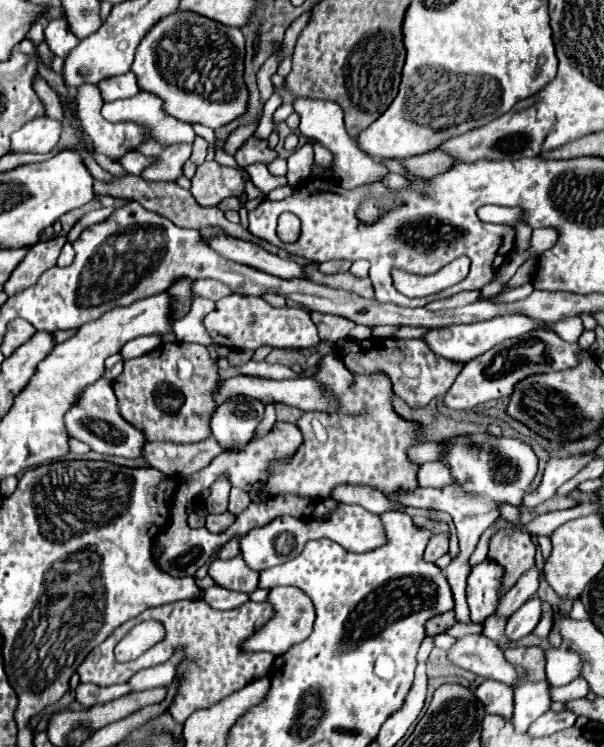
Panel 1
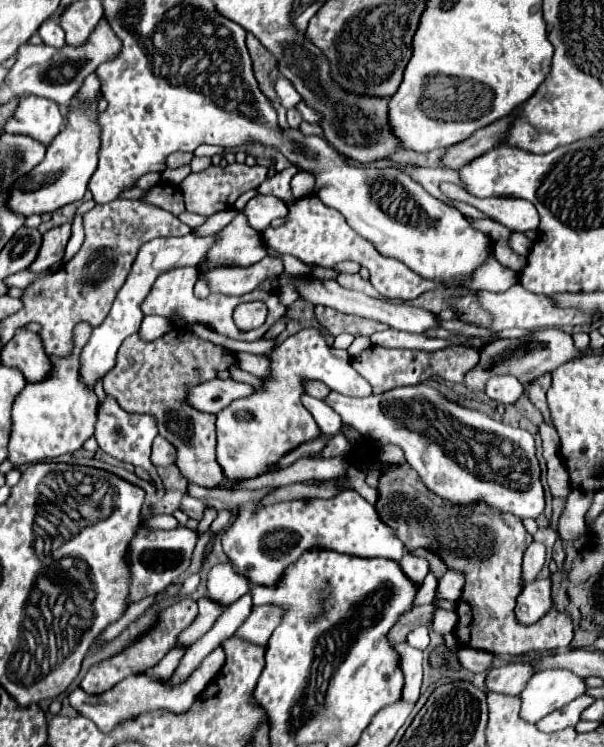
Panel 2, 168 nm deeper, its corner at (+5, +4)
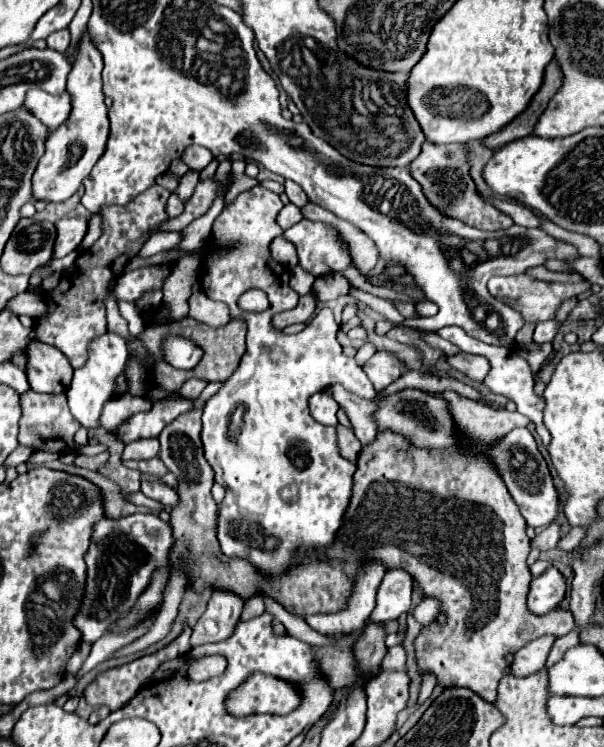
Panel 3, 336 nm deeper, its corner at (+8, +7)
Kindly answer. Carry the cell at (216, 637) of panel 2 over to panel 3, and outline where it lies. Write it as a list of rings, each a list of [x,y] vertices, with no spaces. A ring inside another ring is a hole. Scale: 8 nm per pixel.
[[[252,596],[252,598],[248,598],[248,600],[244,602],[244,610],[242,610],[242,614],[240,614],[240,622],[252,620],[252,618],[260,616],[262,612],[264,612],[264,602],[262,602],[262,598]]]

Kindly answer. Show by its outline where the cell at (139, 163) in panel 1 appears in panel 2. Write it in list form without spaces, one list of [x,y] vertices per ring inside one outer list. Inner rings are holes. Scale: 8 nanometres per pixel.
[[[175,153],[175,155],[167,157],[167,167],[175,169],[175,167],[181,167],[181,165],[189,165],[191,159],[193,159],[193,153]]]

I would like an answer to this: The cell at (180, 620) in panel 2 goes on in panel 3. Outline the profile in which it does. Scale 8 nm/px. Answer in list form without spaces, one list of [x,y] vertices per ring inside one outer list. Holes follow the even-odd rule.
[[[184,626],[182,634],[180,634],[176,640],[172,640],[168,646],[164,646],[162,650],[158,650],[158,652],[154,652],[154,654],[150,654],[150,656],[136,658],[136,660],[132,660],[132,662],[128,662],[128,664],[124,664],[124,666],[118,666],[118,668],[110,668],[110,670],[100,672],[100,674],[84,688],[84,694],[82,694],[82,696],[86,698],[86,702],[88,702],[90,706],[108,706],[110,710],[122,708],[126,702],[130,702],[130,700],[136,696],[140,684],[144,684],[144,682],[152,676],[152,672],[160,666],[160,662],[172,660],[172,658],[176,658],[176,656],[188,652],[188,648],[190,648],[188,640],[190,640],[190,628]]]

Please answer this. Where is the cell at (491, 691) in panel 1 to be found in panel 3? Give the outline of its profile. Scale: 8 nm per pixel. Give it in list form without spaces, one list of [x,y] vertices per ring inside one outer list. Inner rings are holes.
[[[542,636],[542,638],[532,640],[530,644],[526,644],[522,650],[518,650],[514,654],[514,662],[510,664],[512,676],[526,678],[534,672],[540,672],[546,664],[546,656],[548,656],[554,640],[556,640],[554,636]]]

